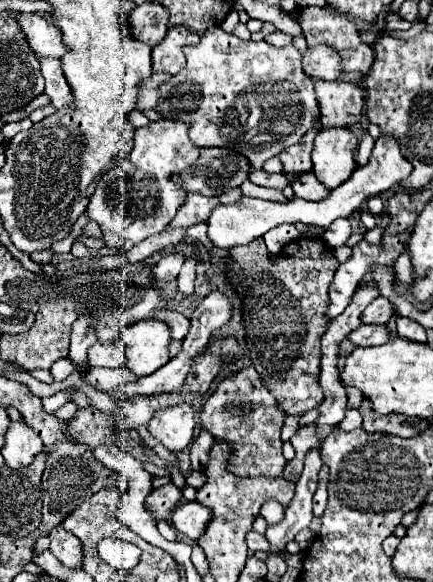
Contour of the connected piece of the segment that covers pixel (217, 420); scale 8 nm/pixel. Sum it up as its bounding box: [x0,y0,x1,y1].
[201,365,287,477]

